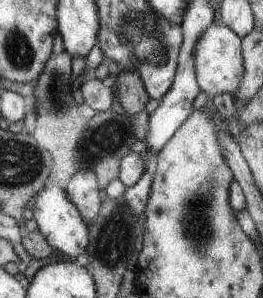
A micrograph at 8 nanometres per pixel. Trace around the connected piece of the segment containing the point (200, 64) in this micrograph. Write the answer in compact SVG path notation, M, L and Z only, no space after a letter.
M216 20L207 26L203 35L195 43L195 55L193 55L193 69L195 81L200 91L208 97L218 93L235 93L240 88L241 80L244 77L244 59L240 37L231 29L221 25Z

